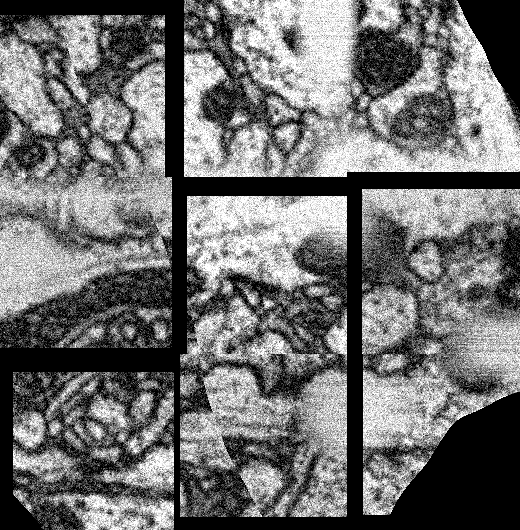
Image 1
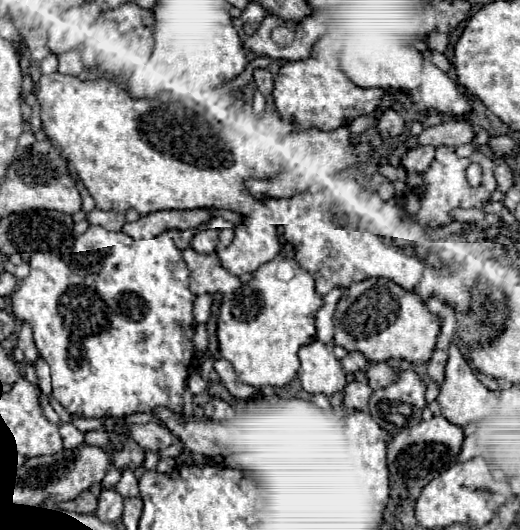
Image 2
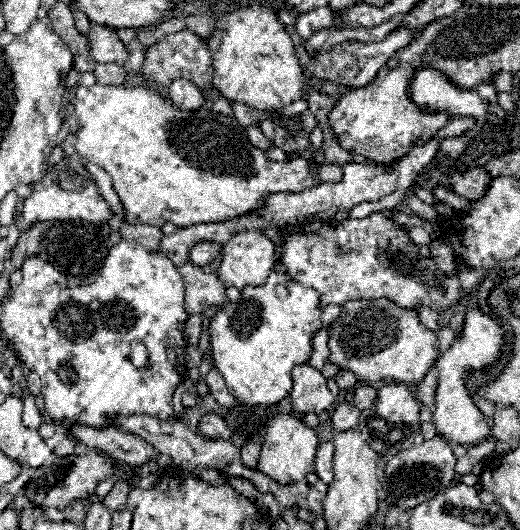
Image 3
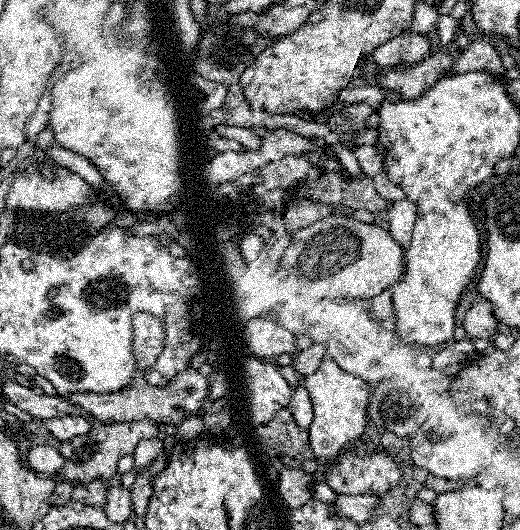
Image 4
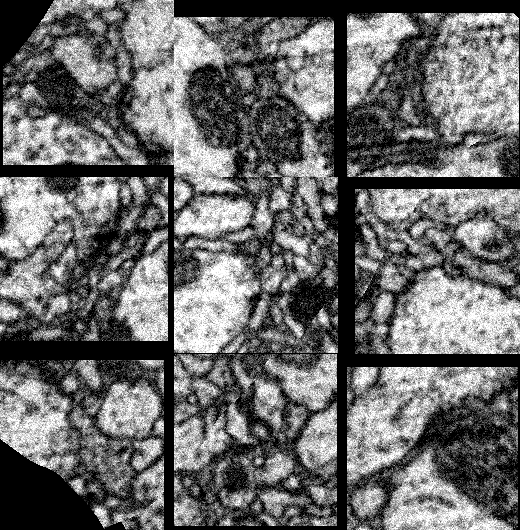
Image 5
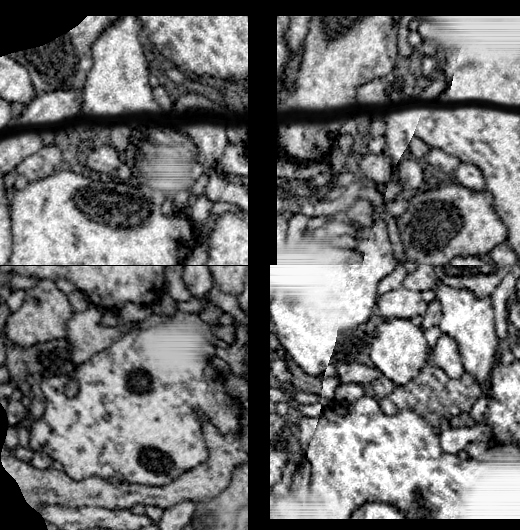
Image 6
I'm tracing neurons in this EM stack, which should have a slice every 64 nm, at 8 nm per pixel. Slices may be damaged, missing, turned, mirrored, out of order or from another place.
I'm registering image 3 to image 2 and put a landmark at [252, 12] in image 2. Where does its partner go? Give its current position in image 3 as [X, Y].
[314, 40]

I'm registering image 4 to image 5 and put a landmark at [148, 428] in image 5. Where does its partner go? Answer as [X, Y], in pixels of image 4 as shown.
[284, 390]

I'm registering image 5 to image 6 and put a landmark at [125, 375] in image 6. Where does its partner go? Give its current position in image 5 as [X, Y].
[70, 157]

